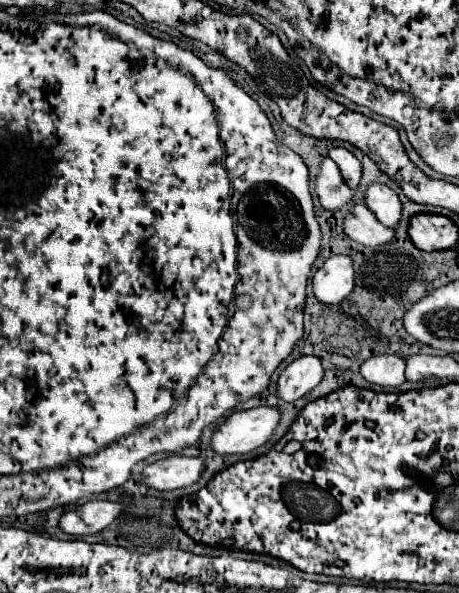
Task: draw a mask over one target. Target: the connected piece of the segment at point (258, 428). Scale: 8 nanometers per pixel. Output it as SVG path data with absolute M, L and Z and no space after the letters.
M269 406L233 412L221 426L215 428L209 446L221 456L251 452L271 438L275 426L279 424L279 416L279 410Z

